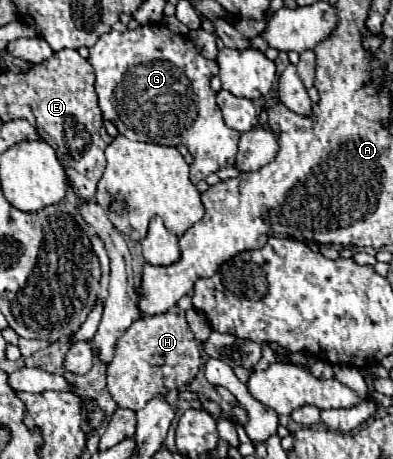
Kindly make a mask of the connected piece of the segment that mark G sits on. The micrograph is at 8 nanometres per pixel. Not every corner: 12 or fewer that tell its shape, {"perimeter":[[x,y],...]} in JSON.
{"perimeter":[[164,24],[90,48],[102,116],[184,144],[192,184],[234,166],[218,68]]}

